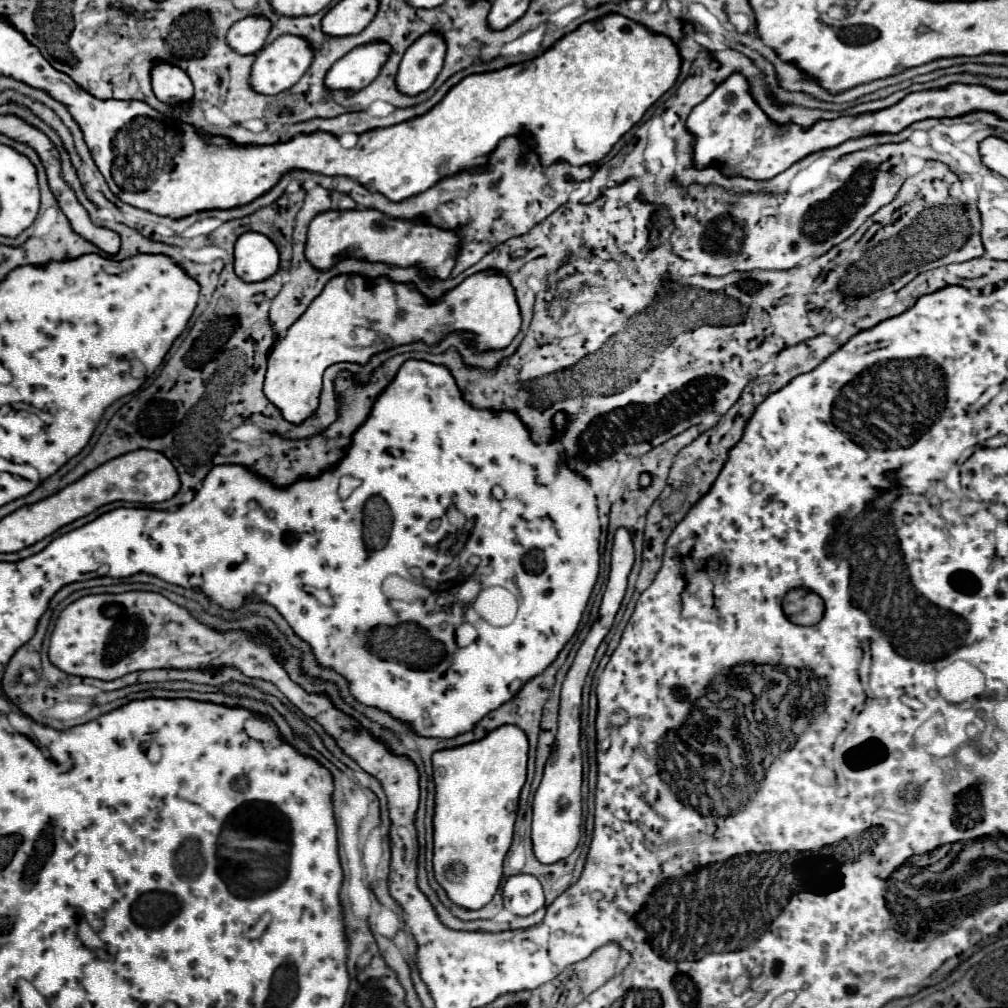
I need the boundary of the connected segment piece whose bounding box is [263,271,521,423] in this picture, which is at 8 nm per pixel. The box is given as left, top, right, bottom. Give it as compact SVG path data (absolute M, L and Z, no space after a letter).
M479 271L465 281L461 281L457 287L441 295L437 301L427 299L415 283L395 283L387 277L367 279L361 275L337 275L333 277L321 295L313 299L309 309L281 335L273 349L269 353L269 369L265 375L265 395L267 399L277 405L283 413L283 417L291 423L301 423L319 405L319 393L321 393L321 377L323 371L339 361L353 361L353 363L367 363L367 359L373 353L385 351L395 345L413 343L413 341L425 341L429 345L437 343L441 337L445 337L449 331L465 329L473 331L477 337L477 349L503 349L507 347L513 337L519 333L521 327L521 313L515 297L515 289L511 281L501 275L499 271Z

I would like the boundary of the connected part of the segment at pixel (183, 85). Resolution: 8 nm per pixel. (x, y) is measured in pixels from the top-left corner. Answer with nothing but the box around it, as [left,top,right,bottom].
[151,59,193,103]

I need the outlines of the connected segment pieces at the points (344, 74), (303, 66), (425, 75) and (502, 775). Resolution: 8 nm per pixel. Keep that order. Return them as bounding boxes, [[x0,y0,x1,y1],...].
[[325,43,389,91],[251,35,313,95],[397,33,445,95],[433,727,529,909]]

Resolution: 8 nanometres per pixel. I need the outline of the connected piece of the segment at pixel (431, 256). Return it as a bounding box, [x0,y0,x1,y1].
[305,209,461,279]

